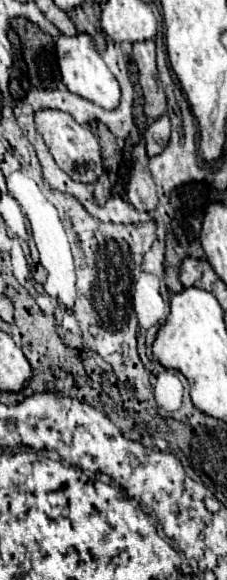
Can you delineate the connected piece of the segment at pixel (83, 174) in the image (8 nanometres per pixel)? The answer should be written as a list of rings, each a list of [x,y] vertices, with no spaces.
[[[42,109],[36,113],[36,129],[44,137],[54,161],[58,167],[68,173],[74,181],[80,183],[96,183],[100,175],[104,173],[102,167],[102,155],[100,155],[100,145],[90,127],[78,125],[68,113],[64,111],[54,111],[54,109]]]

